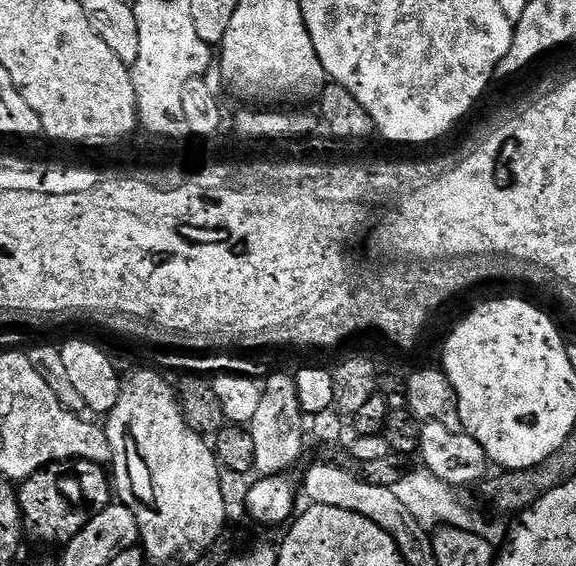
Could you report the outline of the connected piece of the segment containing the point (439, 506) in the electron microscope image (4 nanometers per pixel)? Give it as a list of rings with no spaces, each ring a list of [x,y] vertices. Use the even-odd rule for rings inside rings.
[[[418,467],[412,473],[407,473],[399,482],[390,486],[394,495],[401,499],[403,506],[406,506],[414,519],[423,525],[428,531],[434,531],[440,527],[449,529],[460,529],[481,535],[493,547],[499,547],[504,544],[505,532],[503,525],[499,521],[490,521],[483,513],[478,513],[475,509],[470,509],[465,502],[459,501],[460,490],[454,485],[445,483],[437,479],[425,467]]]

